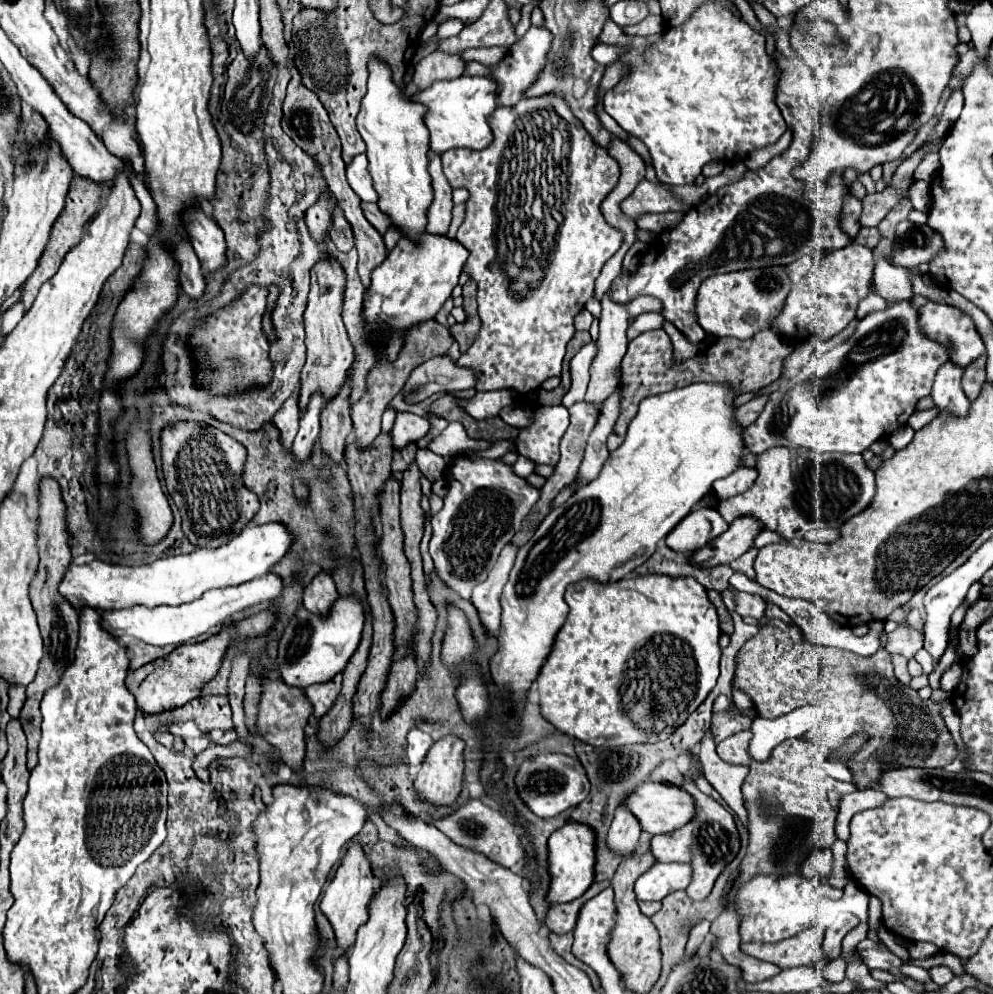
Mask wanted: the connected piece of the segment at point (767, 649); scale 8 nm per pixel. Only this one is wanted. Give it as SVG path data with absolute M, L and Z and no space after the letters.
M771 619L741 647L735 685L751 697L757 715L767 719L775 719L803 705L835 705L839 713L837 735L823 735L821 729L815 727L807 731L803 739L817 741L817 745L831 755L851 735L867 733L867 743L849 759L841 759L853 773L851 783L857 789L877 787L881 775L889 769L937 769L949 765L957 757L955 741L939 713L945 703L925 701L915 689L897 683L891 655L885 649L879 649L873 657L861 657L845 649L815 645L803 639L797 625Z

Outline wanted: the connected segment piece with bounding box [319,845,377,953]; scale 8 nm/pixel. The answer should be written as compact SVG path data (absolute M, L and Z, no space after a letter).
M351 845L349 851L343 857L341 867L337 869L333 881L329 883L319 907L323 911L323 915L329 919L333 931L335 931L335 939L337 939L337 947L347 953L353 943L355 943L355 933L361 925L367 923L369 919L369 903L373 899L373 893L377 889L377 879L371 871L371 865L367 861L367 855L363 853L363 849L359 845Z

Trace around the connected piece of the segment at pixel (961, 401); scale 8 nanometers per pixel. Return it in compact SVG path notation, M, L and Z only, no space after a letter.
M951 361L939 367L931 391L933 405L939 409L939 413L947 411L953 417L965 417L969 413L969 399L961 389L961 375L963 369L951 365Z

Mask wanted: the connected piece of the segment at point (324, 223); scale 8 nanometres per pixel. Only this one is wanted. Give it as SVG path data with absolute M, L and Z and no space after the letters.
M319 199L319 203L315 207L311 207L311 211L307 211L305 219L307 219L307 227L311 231L311 235L319 241L323 239L323 235L327 233L327 229L331 227L331 207L335 207L335 201L333 203L323 203Z

